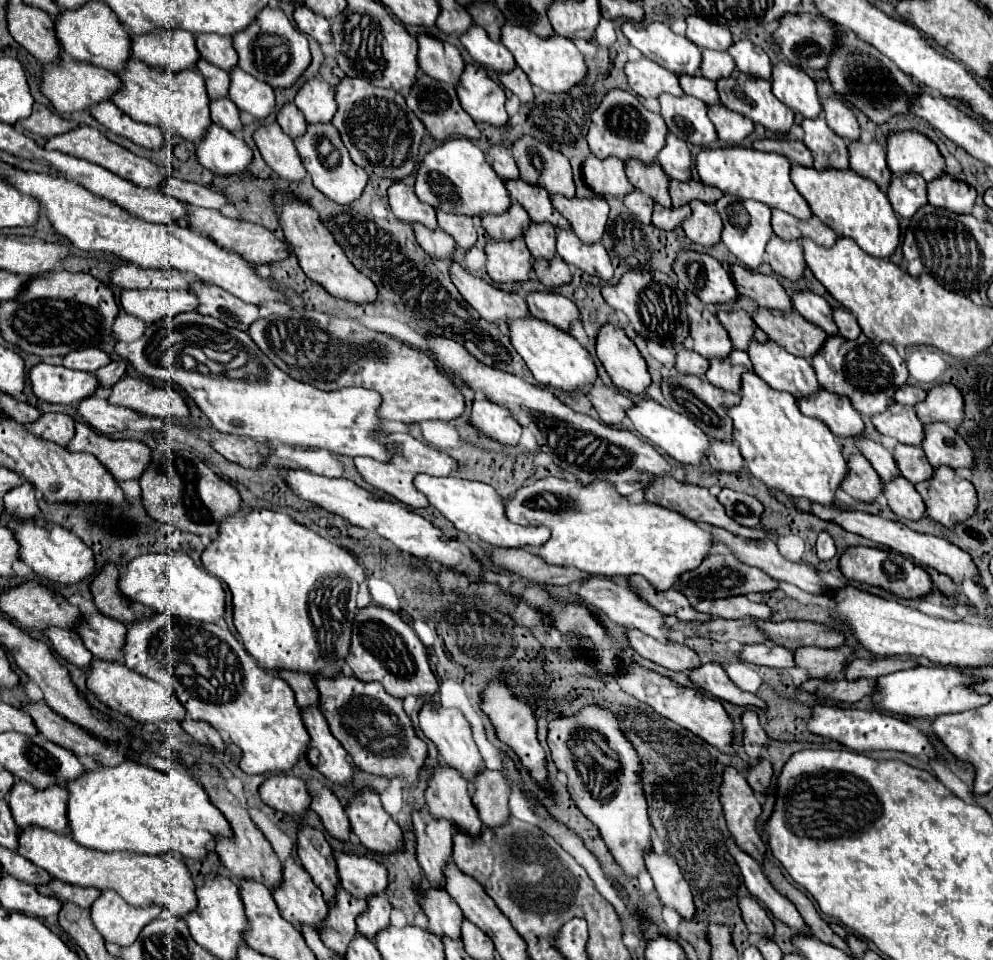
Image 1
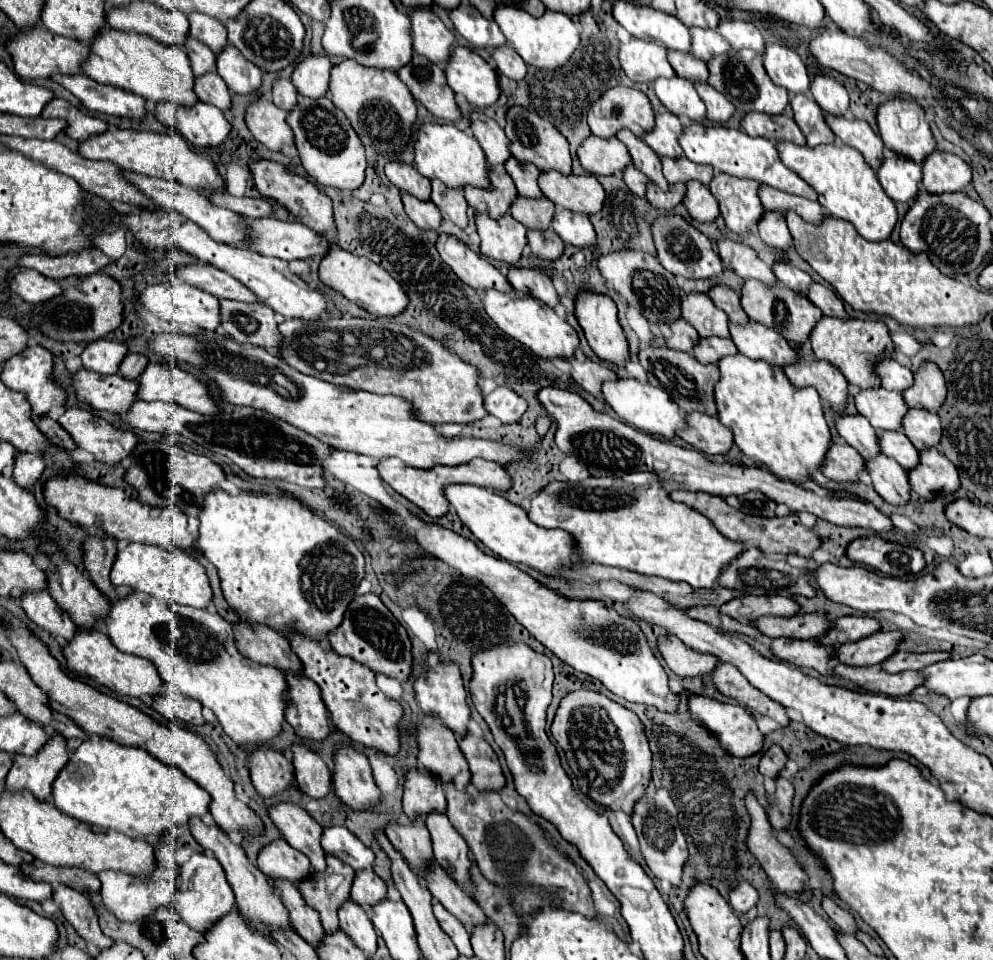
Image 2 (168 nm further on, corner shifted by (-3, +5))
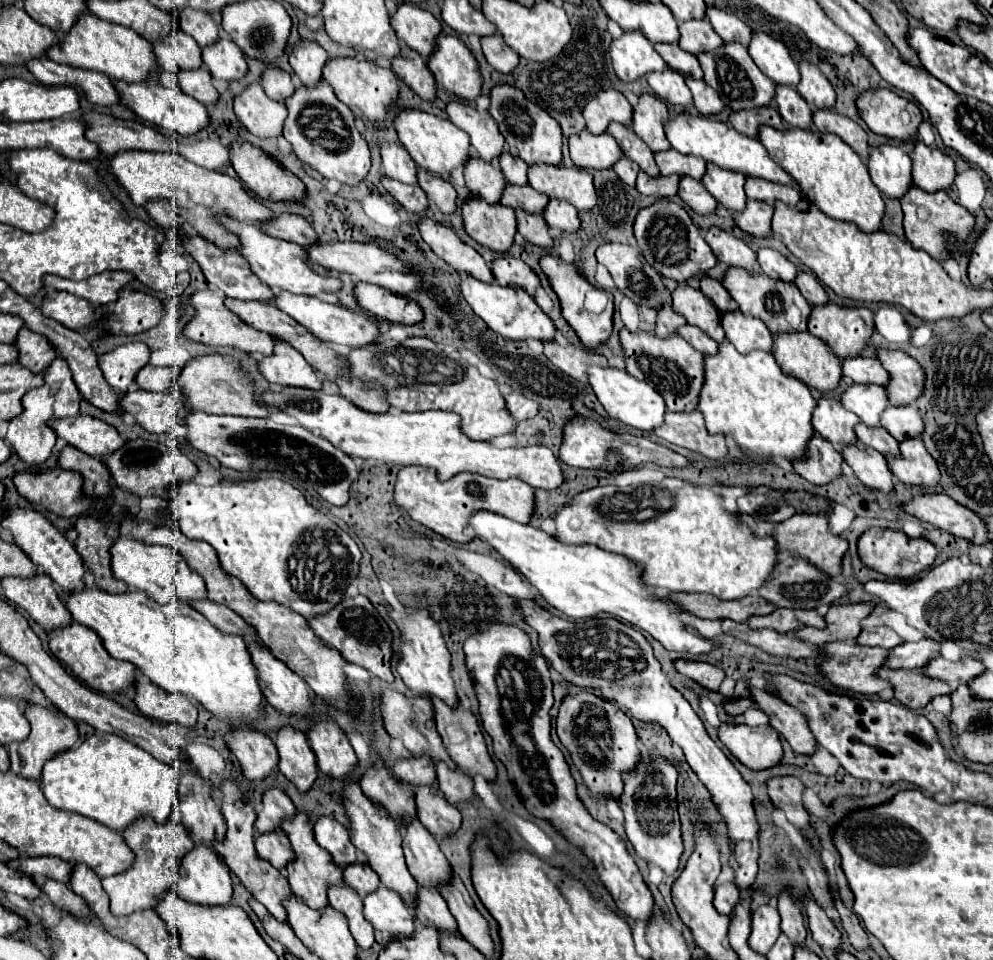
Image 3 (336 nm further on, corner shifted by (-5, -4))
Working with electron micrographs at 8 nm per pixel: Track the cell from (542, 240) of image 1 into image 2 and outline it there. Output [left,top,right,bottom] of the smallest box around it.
[509,195,555,231]

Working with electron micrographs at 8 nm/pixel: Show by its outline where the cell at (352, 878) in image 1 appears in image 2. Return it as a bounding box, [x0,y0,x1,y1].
[321,825,375,871]

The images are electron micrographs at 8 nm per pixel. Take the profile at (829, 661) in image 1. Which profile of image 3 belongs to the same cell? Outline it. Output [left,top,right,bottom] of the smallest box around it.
[881,638,939,670]

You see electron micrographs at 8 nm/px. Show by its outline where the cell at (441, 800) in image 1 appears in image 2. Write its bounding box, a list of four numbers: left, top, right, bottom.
[417,715,469,791]

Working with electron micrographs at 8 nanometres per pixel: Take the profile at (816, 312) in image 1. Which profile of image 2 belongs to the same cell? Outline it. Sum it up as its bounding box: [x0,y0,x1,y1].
[773,261,813,293]

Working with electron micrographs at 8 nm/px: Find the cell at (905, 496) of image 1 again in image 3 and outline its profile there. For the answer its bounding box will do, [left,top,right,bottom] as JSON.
[841,444,895,494]

